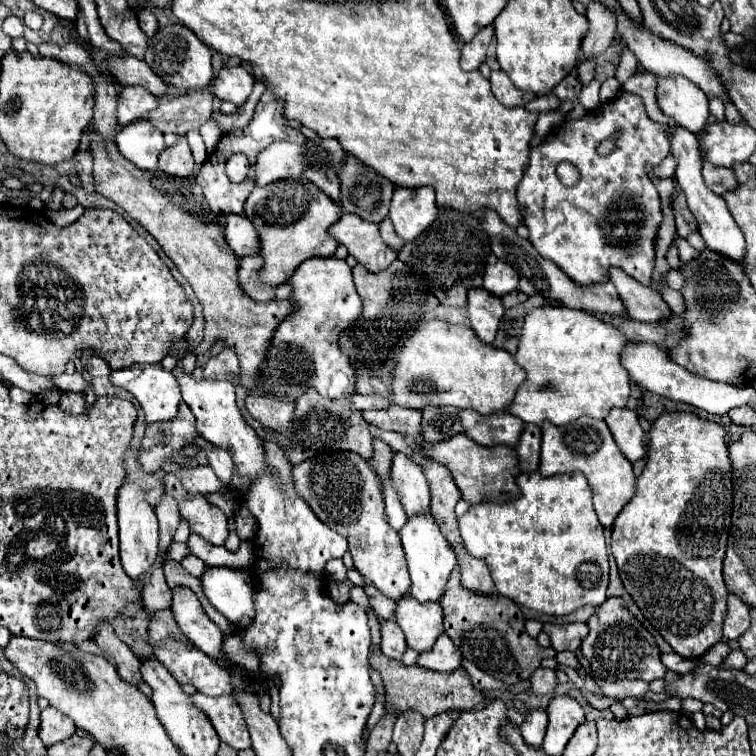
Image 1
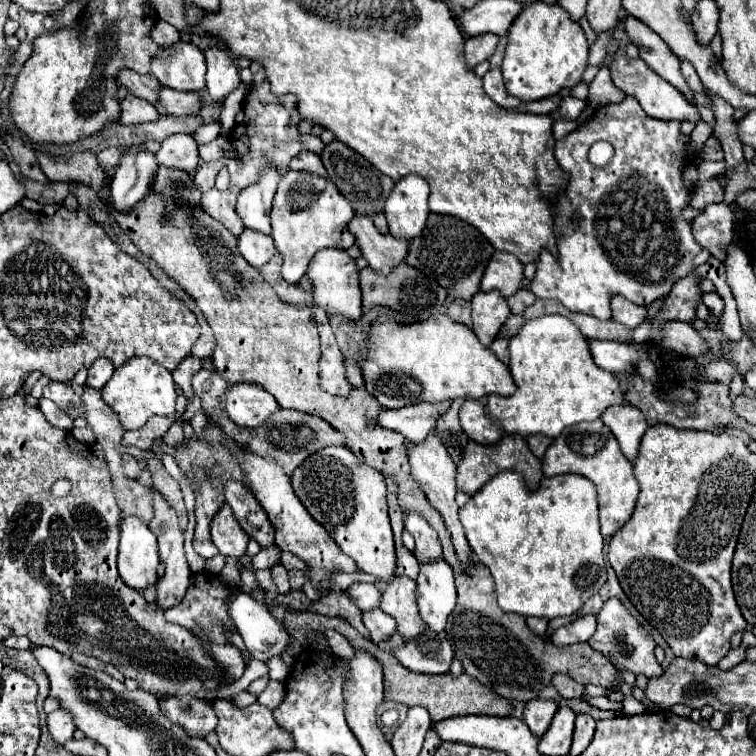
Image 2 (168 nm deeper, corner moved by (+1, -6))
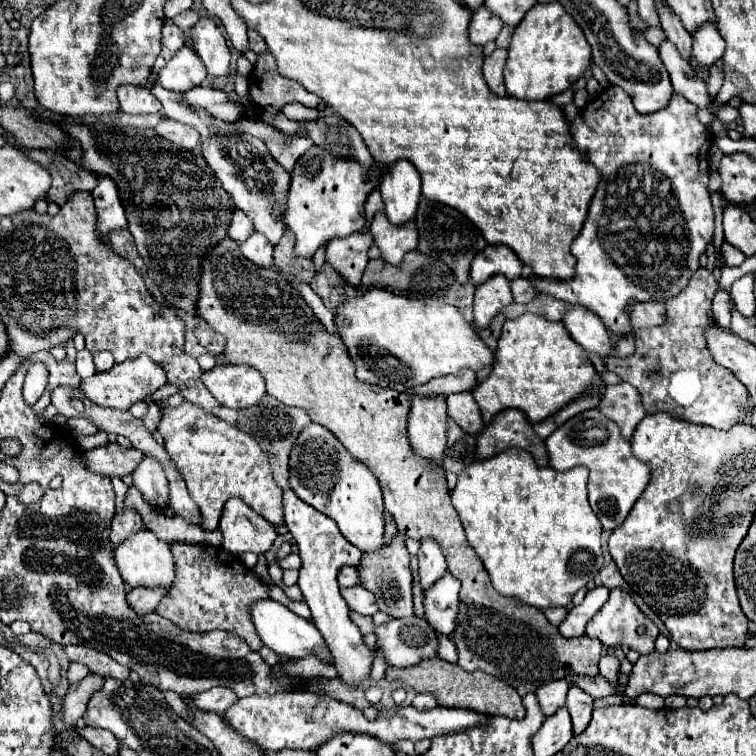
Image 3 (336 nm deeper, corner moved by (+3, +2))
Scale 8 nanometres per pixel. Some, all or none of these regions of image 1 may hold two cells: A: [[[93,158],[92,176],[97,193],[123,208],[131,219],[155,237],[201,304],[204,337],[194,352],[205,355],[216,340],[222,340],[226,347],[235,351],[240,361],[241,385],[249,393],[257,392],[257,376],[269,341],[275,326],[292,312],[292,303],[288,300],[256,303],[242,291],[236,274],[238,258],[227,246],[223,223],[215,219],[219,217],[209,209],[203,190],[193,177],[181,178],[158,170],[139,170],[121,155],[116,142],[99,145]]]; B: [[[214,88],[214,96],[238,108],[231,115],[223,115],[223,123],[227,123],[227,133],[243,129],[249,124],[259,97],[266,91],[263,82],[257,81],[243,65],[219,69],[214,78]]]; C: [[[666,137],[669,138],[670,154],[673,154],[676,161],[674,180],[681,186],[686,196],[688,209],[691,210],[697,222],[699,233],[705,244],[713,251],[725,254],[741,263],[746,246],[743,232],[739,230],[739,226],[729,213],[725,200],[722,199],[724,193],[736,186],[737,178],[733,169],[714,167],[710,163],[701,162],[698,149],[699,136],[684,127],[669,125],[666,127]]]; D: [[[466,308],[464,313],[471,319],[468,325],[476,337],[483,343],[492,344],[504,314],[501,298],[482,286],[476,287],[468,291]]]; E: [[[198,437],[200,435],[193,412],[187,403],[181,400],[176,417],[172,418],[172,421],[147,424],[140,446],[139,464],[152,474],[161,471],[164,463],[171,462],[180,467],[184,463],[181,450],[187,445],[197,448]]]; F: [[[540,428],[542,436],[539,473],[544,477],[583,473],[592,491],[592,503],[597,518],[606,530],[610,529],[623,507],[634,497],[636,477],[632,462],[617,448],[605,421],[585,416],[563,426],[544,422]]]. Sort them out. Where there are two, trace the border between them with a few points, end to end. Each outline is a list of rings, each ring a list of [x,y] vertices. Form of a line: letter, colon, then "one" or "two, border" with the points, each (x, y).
A: one
B: two, border (255, 79), (250, 95), (238, 108)
C: two, border (702, 162), (701, 175), (704, 184), (721, 196)
D: one
E: one
F: one

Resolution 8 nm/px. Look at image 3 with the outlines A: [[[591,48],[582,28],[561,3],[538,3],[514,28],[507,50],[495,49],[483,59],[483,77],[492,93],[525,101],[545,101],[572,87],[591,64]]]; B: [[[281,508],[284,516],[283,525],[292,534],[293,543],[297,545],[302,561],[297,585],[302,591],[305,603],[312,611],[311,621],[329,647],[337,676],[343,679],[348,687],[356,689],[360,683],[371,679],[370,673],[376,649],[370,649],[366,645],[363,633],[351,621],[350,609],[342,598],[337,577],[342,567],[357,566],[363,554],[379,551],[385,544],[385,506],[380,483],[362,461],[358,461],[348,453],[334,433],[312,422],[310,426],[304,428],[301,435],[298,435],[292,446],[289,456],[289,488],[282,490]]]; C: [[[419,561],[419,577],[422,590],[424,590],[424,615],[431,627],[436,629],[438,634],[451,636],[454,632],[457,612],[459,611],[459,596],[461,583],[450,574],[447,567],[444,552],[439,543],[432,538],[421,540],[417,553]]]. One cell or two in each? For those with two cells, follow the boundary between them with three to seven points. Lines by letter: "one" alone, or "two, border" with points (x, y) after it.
A: two, border (507, 50), (502, 72), (507, 95)
B: two, border (289, 488), (303, 500), (329, 516), (335, 522), (339, 532), (362, 554)
C: two, border (447, 571), (435, 581), (424, 590)

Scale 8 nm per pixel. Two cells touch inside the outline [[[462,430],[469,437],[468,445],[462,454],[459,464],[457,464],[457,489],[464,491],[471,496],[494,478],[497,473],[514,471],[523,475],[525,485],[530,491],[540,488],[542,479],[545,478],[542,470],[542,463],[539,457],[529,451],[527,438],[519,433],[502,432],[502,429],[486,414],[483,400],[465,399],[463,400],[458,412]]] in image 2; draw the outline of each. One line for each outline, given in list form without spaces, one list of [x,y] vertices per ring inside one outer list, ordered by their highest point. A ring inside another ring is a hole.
[[[463,400],[458,417],[466,436],[479,445],[492,445],[505,435],[505,432],[489,419],[483,400]]]
[[[519,433],[502,435],[501,439],[492,445],[479,445],[469,440],[461,460],[459,464],[457,464],[457,489],[462,492],[464,491],[464,493],[467,493],[469,496],[474,495],[485,483],[493,479],[494,475],[505,471],[514,471],[523,475],[525,485],[530,491],[539,489],[542,479],[545,478],[541,459],[529,451],[527,438],[524,438],[524,436]]]

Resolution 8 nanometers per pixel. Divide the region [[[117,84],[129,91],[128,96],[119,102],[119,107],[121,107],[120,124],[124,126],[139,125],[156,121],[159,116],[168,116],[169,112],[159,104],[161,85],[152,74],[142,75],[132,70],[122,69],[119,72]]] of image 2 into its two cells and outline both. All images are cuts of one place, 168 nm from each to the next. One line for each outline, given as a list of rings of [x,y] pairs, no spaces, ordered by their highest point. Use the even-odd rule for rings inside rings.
[[[124,70],[119,72],[117,84],[129,91],[129,94],[144,99],[151,103],[159,116],[168,116],[169,112],[159,104],[159,88],[160,83],[152,74],[142,75],[132,70]]]
[[[128,94],[119,102],[121,115],[119,123],[124,126],[139,125],[156,121],[159,118],[158,110],[144,99]]]

